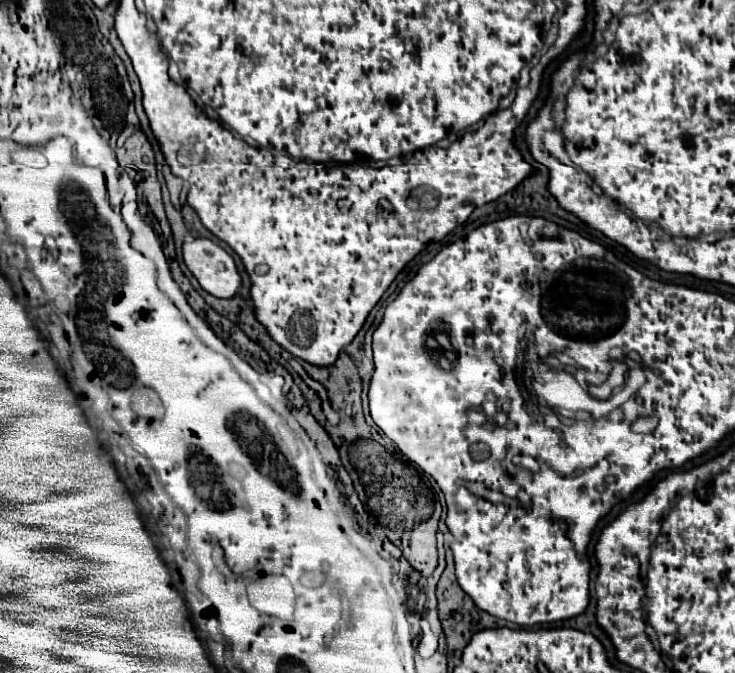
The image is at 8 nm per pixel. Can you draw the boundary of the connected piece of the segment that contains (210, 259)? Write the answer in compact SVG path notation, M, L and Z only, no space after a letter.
M198 238L186 242L184 264L194 274L202 290L206 290L212 296L232 298L242 284L234 258L212 240Z

